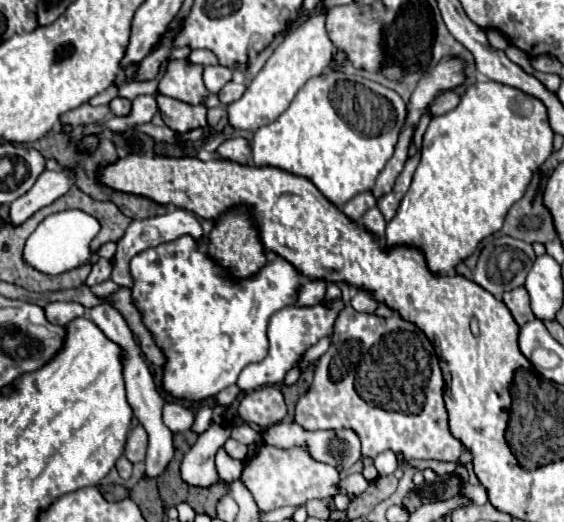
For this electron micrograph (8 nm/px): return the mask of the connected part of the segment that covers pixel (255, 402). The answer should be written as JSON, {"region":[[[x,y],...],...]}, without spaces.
{"region":[[[276,387],[256,389],[242,399],[238,413],[248,423],[254,423],[261,428],[271,427],[286,417],[284,395]]]}

